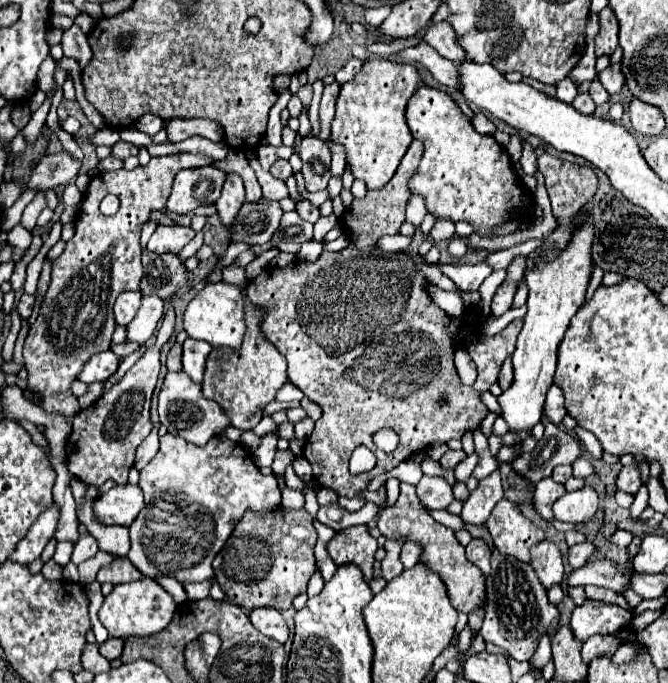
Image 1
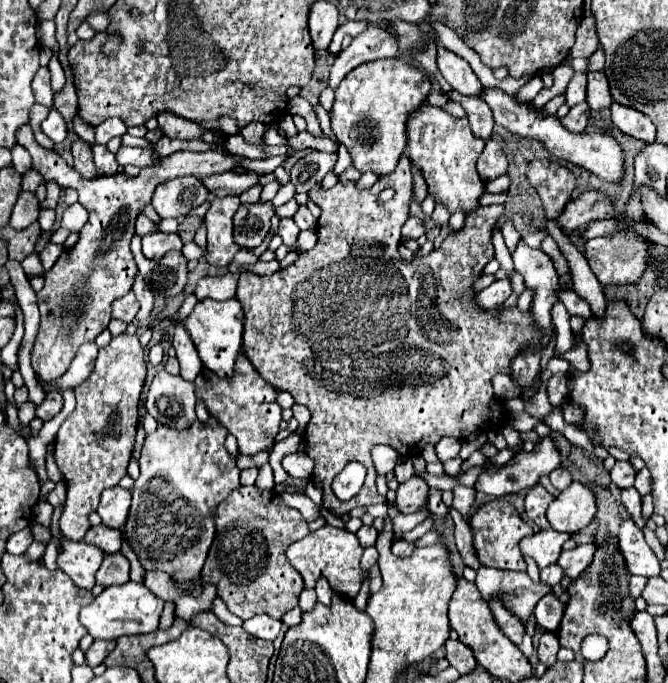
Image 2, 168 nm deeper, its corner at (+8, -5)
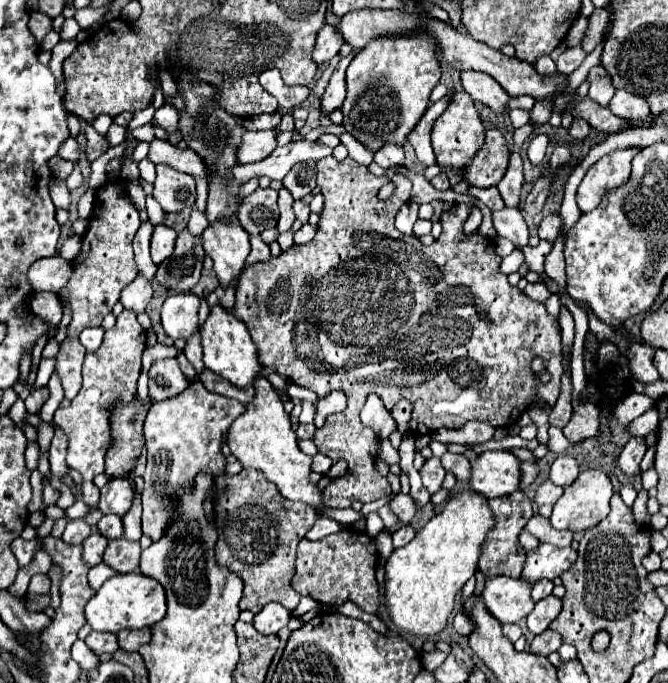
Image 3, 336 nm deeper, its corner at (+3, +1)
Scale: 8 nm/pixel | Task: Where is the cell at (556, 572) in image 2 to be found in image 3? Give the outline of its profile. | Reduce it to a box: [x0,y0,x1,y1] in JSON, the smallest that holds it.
[531,582,553,602]

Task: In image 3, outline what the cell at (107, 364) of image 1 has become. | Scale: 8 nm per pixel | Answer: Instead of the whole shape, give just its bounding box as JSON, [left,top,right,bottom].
[79,326,103,352]

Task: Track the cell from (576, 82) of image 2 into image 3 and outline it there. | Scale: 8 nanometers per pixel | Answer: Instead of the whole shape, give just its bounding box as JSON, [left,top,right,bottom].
[555,46,585,74]

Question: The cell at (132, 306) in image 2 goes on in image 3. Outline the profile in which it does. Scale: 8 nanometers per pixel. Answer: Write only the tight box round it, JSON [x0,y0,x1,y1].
[121,276,153,312]

